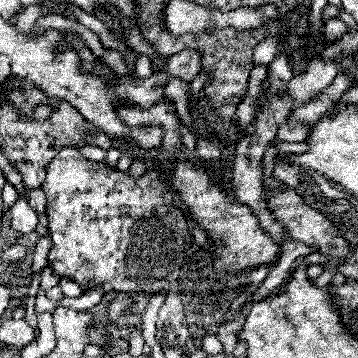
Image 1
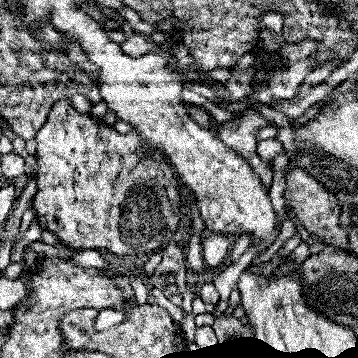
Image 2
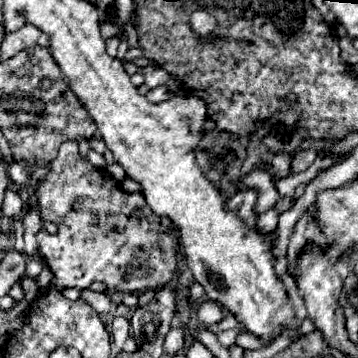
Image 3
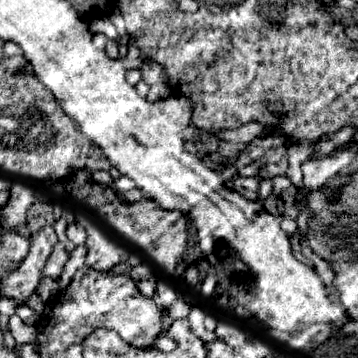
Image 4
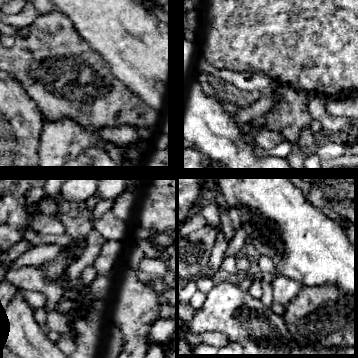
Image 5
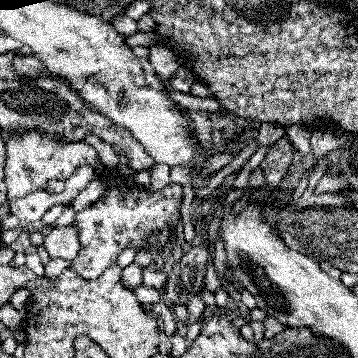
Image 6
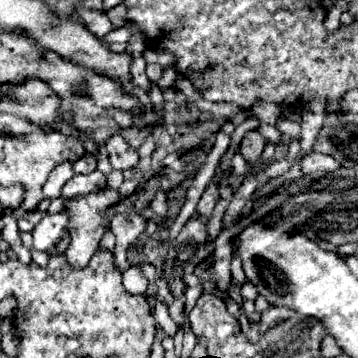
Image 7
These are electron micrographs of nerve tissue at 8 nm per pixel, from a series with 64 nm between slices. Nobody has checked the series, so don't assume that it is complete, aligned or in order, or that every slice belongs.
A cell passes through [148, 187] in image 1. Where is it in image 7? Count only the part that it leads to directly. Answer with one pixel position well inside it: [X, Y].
[90, 215]

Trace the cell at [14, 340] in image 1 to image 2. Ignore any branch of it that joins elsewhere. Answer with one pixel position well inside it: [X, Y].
[6, 294]

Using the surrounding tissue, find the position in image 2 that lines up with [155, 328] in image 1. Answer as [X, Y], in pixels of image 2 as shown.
[157, 282]

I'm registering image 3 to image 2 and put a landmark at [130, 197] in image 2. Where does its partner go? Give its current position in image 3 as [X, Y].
[133, 241]

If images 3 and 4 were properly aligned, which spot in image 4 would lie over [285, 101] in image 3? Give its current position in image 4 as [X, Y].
[277, 82]

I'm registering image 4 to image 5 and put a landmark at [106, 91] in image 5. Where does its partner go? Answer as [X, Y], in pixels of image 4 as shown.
[60, 137]

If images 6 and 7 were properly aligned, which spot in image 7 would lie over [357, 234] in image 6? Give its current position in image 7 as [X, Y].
[347, 201]

